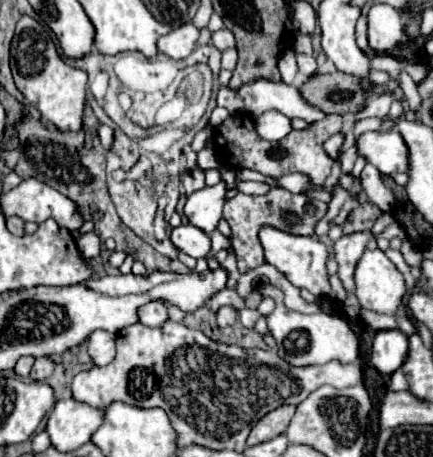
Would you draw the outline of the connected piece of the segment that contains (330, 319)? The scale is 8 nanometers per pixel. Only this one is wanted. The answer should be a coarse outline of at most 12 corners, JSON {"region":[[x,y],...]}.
{"region":[[278,304],[268,316],[290,366],[350,364],[358,336],[340,316]]}

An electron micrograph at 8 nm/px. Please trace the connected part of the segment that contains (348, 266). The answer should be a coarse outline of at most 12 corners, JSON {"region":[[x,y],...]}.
{"region":[[370,232],[342,236],[334,244],[338,276],[354,290],[354,270]]}

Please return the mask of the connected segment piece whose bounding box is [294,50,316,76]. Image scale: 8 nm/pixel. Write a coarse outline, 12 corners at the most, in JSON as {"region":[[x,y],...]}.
{"region":[[294,50],[298,68],[310,76],[316,70],[316,60]]}

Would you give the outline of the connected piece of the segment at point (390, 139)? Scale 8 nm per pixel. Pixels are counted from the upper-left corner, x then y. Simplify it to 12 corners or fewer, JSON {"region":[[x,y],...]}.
{"region":[[398,130],[364,132],[356,150],[382,174],[408,170]]}

